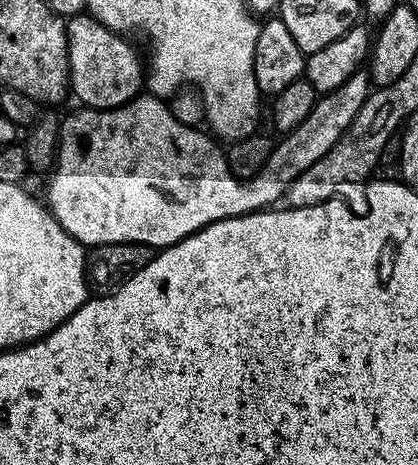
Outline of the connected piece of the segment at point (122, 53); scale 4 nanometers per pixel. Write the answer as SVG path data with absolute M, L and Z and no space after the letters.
M76 16L66 23L67 55L71 65L71 90L80 98L84 107L92 110L112 110L114 106L123 106L140 93L145 82L145 66L139 63L135 50L126 42L122 33L110 30L95 18Z

